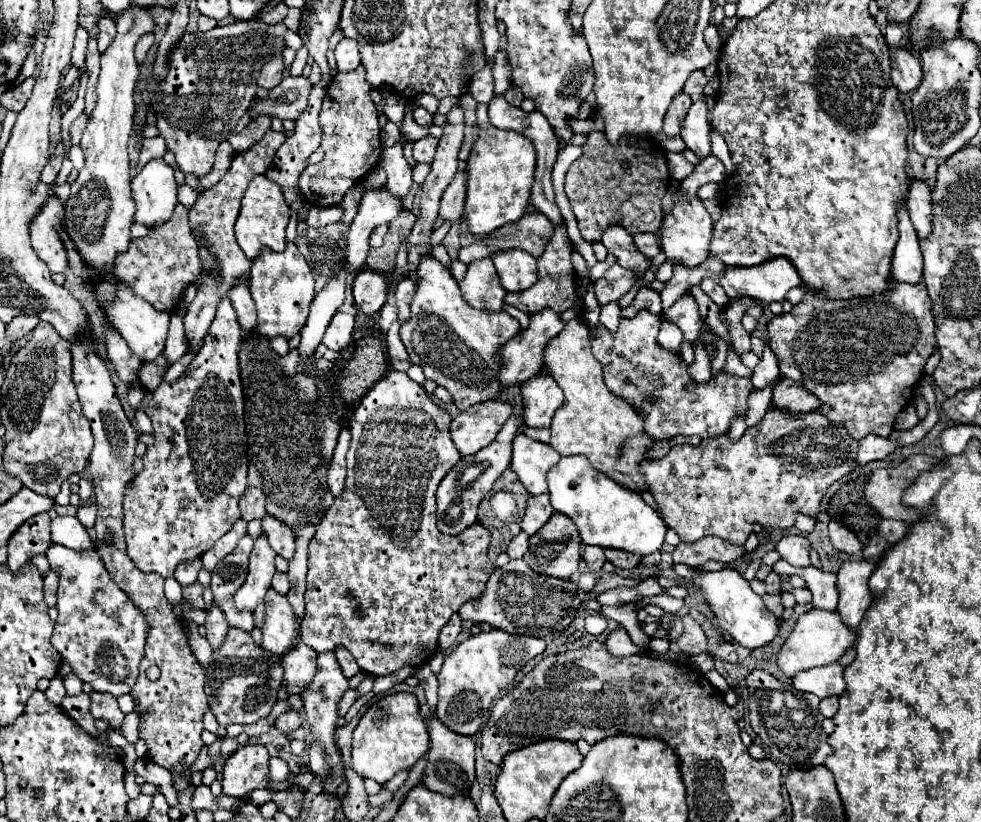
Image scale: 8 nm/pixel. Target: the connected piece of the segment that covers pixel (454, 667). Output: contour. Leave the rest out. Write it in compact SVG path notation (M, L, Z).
M481 631L459 643L451 655L445 657L445 663L437 675L439 679L439 703L437 719L459 735L475 735L483 725L483 715L493 707L495 697L507 689L515 673L531 661L535 655L545 651L545 641L539 637L527 635L509 635L505 631Z

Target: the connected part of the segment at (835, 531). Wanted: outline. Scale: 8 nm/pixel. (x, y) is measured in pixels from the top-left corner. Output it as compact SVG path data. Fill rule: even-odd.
M829 521L829 537L831 537L833 547L847 555L859 553L863 547L861 541L847 527L843 527L839 521Z

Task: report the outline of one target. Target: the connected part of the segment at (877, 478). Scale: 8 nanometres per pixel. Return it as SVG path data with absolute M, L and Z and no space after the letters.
M911 455L901 461L897 467L875 469L867 479L863 493L867 503L883 517L883 519L899 519L899 521L917 521L921 515L913 509L905 509L901 505L903 491L917 479L919 471L931 469L933 457L929 455Z

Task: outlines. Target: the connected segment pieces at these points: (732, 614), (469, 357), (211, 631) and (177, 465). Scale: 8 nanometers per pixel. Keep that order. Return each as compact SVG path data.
M675 563L673 569L675 569L675 573L677 573L679 577L687 579L693 587L697 587L697 589L703 593L703 597L705 597L707 605L711 607L711 611L715 613L719 625L721 625L739 645L743 645L743 647L747 647L747 649L757 649L757 647L767 645L767 643L775 637L775 633L777 633L781 621L779 621L775 615L771 615L771 613L767 611L763 599L761 599L757 593L753 593L749 581L743 579L741 573L737 573L735 569L697 571L697 569L693 569L693 567L685 567L685 565L679 565L679 563Z
M423 257L417 265L417 291L411 303L411 319L401 325L401 341L411 363L423 367L427 379L453 395L459 411L475 403L491 401L501 391L499 347L519 333L519 321L505 311L487 313L471 307L453 279L437 259Z
M215 603L211 605L211 611L207 613L205 629L207 629L207 635L205 635L205 637L207 637L207 641L211 643L213 651L217 651L217 649L223 645L225 637L227 637L227 631L229 631L229 623L227 623L225 615L221 613L221 609L219 609Z
M225 295L219 301L217 307L217 315L209 327L209 333L205 337L205 343L201 347L201 351L195 355L195 359L191 361L191 367L187 367L187 371L173 383L161 383L155 393L153 399L149 403L149 407L145 409L145 413L149 415L151 423L153 423L153 437L155 437L155 445L149 447L143 455L143 471L133 477L133 481L125 487L125 501L123 501L123 531L125 531L125 541L127 541L127 555L131 557L131 561L137 565L137 569L141 571L155 571L161 577L173 577L175 569L179 563L185 561L193 561L199 559L205 551L209 551L215 541L219 537L223 537L227 531L231 531L233 523L241 517L239 511L239 497L243 495L243 491L247 489L247 443L245 443L245 421L243 421L243 391L241 391L241 377L239 377L239 367L237 367L237 347L241 343L241 325L237 321L237 313L231 305L231 299Z

